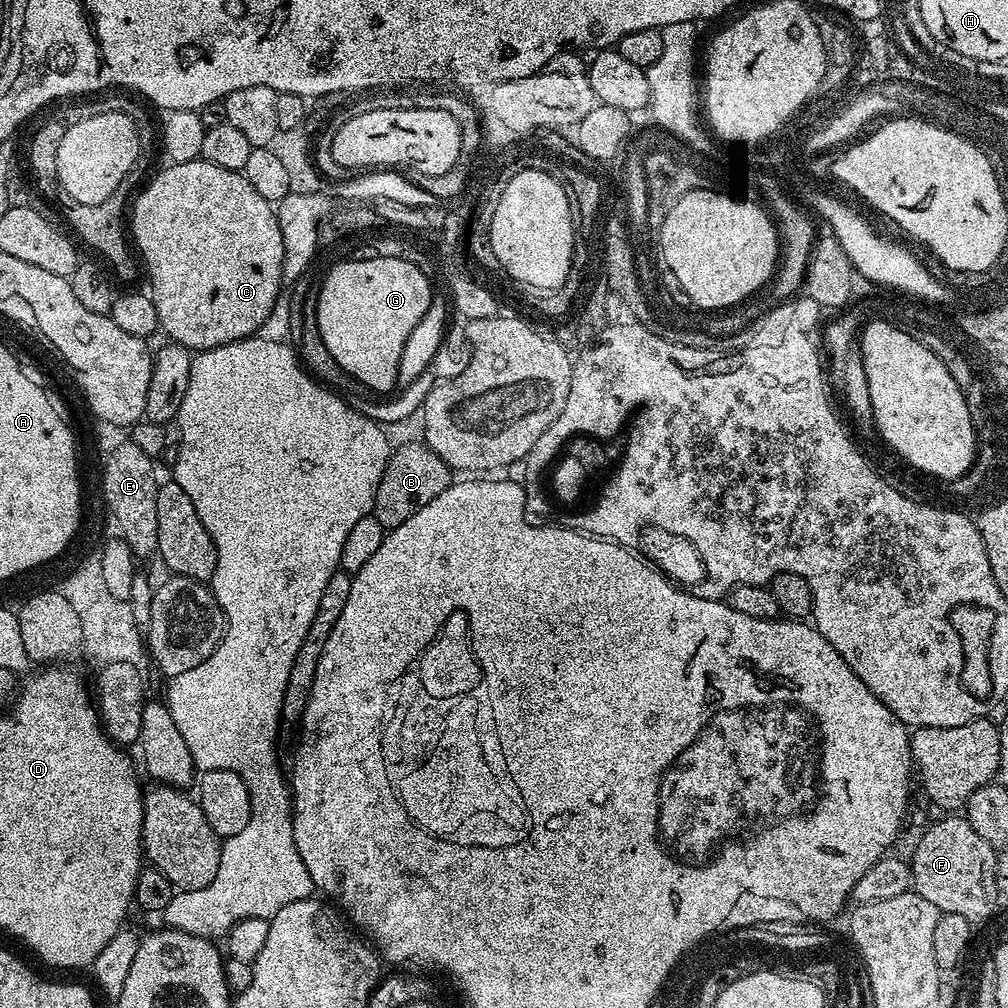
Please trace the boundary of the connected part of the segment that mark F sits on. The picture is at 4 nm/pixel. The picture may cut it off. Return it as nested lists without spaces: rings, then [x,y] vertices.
[[[948,814],[945,820],[936,820],[920,836],[916,849],[910,855],[912,866],[912,888],[926,902],[931,902],[942,914],[962,914],[962,918],[973,922],[988,920],[996,912],[996,903],[1002,900],[996,877],[997,849],[990,846],[974,831],[974,826],[963,815]]]

